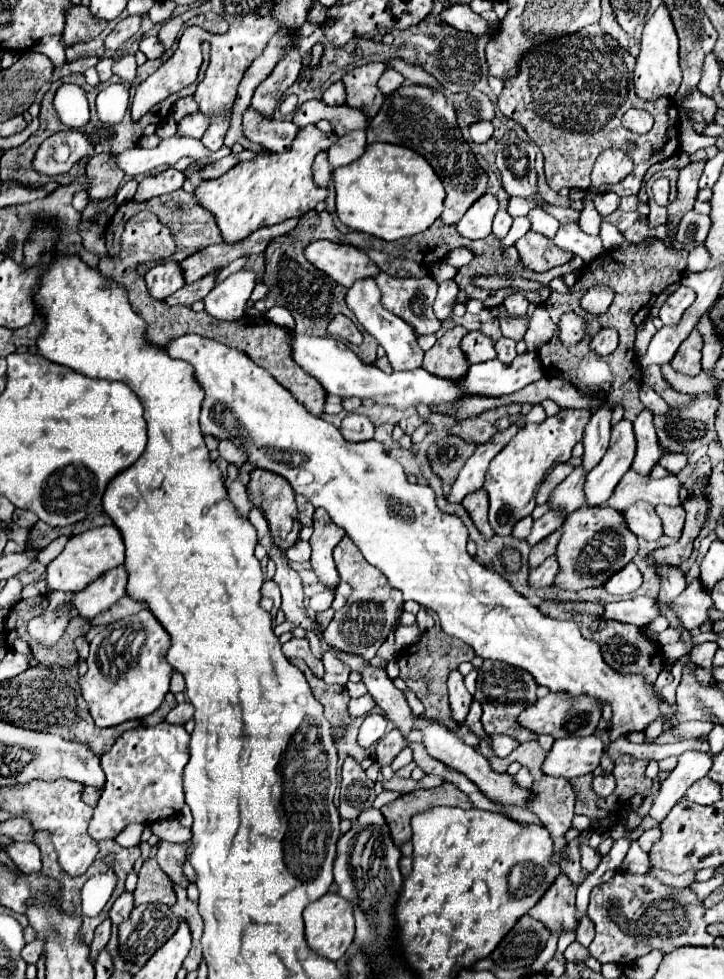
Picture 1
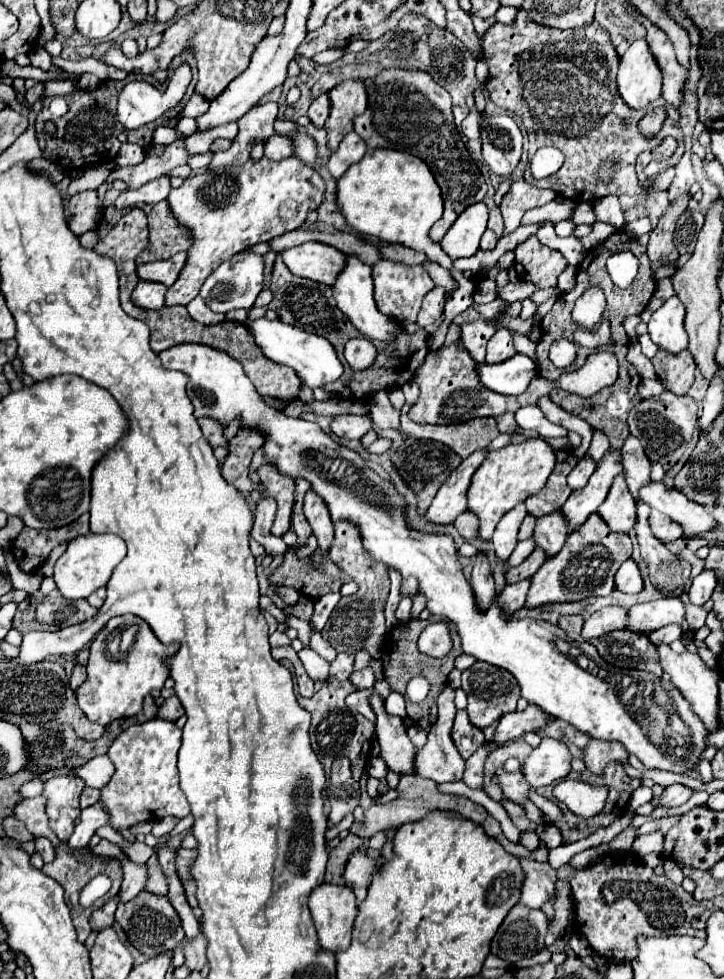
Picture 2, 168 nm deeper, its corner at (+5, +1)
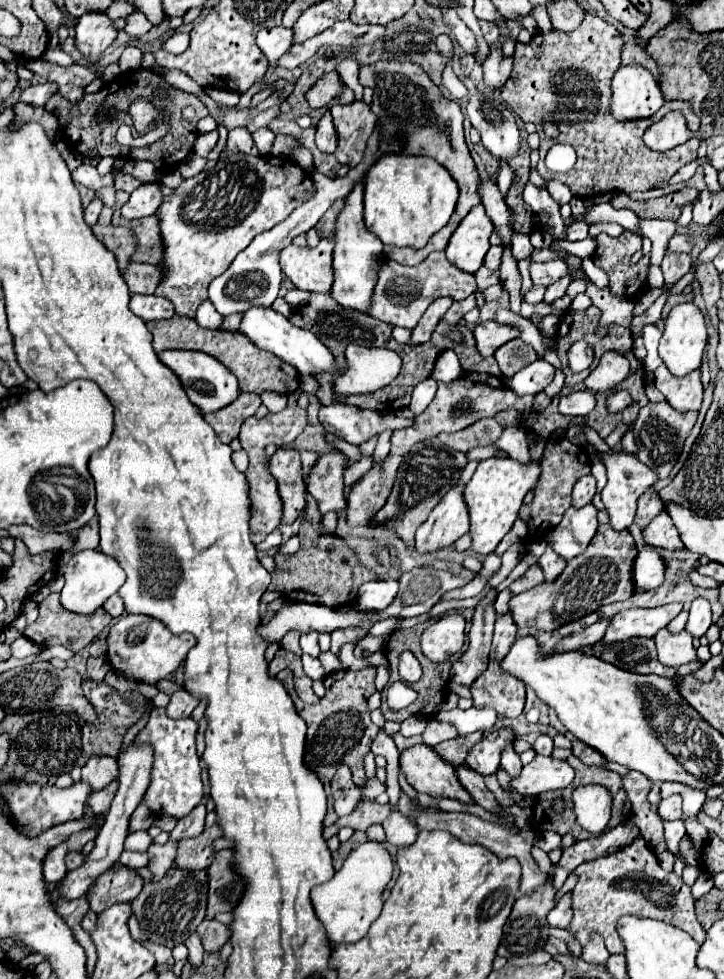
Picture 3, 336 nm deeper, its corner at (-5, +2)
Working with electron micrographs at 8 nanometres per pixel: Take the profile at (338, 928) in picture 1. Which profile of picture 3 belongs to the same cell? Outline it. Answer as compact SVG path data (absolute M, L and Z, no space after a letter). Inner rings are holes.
M366 842L354 848L344 860L342 868L324 884L314 886L310 892L312 906L318 920L322 922L328 940L334 944L356 942L366 936L370 924L380 916L382 892L392 878L392 858L388 850L378 842Z

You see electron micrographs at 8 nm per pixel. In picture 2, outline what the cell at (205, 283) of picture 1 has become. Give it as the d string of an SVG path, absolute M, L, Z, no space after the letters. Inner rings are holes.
M288 157L282 161L260 159L252 165L252 169L248 161L242 167L226 167L226 169L214 169L214 173L206 171L190 175L182 187L172 189L168 195L172 213L178 217L182 225L186 225L192 231L194 245L188 249L188 261L178 281L172 287L168 287L166 305L188 305L200 293L200 287L210 277L210 273L218 269L218 265L230 259L234 253L240 253L248 245L270 241L270 237L298 229L298 225L306 221L308 213L314 211L324 201L324 191L326 183L322 181L322 177L316 171L306 169L306 165L302 165L296 157Z

